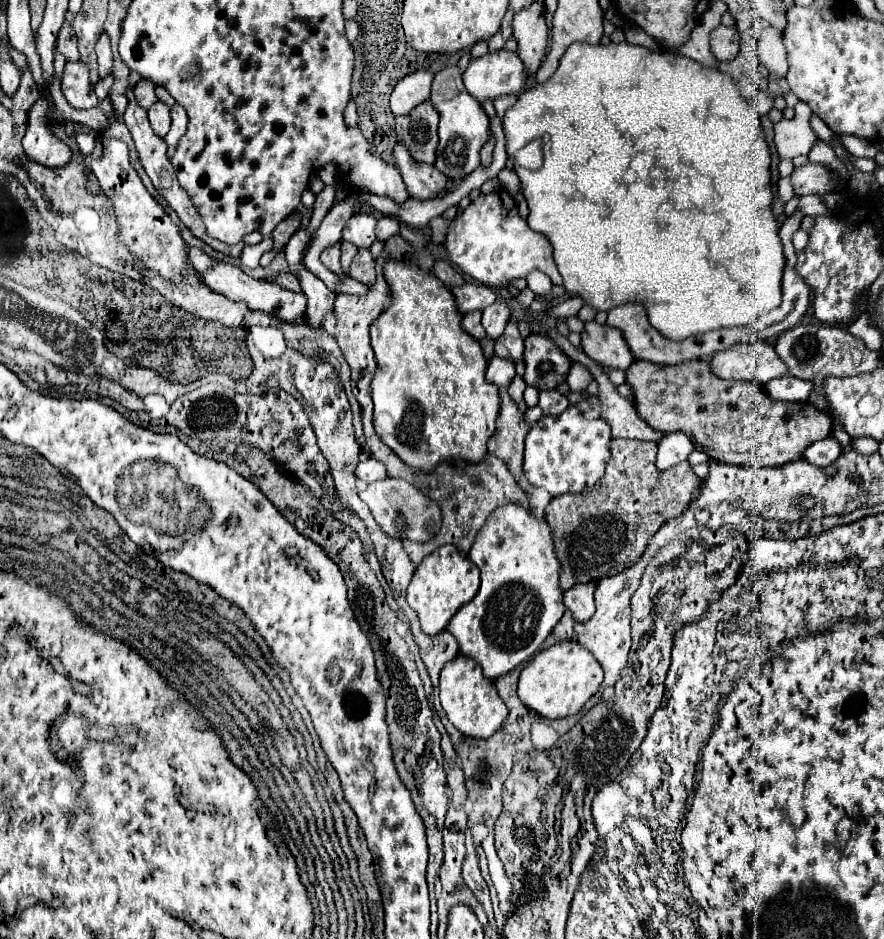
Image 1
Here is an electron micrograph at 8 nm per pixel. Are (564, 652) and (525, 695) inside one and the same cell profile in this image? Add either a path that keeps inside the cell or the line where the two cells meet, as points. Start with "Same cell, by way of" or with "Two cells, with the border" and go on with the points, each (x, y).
Same cell, by way of (543, 660)

